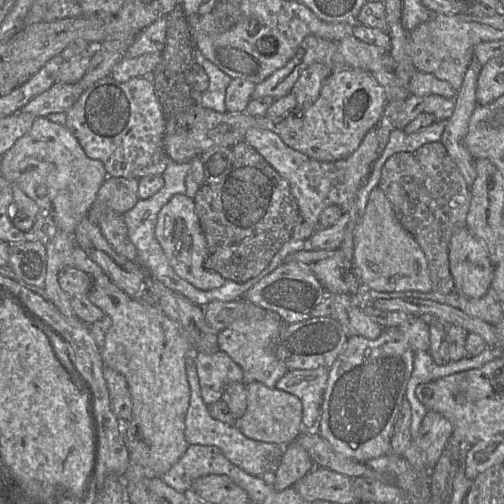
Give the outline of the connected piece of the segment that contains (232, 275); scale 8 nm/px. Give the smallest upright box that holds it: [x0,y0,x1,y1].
[194,142,299,283]

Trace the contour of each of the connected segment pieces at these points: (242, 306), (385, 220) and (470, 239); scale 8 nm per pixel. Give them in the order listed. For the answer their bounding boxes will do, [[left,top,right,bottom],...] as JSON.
[[203,298,268,332],[352,186,432,291],[448,227,494,298]]

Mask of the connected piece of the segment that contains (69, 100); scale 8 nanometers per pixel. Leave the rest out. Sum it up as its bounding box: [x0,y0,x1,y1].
[21,83,84,117]

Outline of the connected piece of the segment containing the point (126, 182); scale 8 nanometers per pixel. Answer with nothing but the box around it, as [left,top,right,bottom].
[87,176,139,225]

